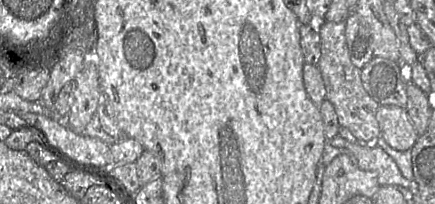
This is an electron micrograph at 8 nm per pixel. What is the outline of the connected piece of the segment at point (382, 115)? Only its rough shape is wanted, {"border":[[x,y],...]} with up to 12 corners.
{"border":[[379,105],[380,136],[410,150],[419,134],[405,107]]}

